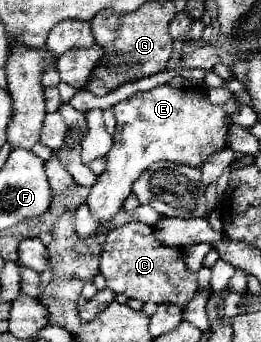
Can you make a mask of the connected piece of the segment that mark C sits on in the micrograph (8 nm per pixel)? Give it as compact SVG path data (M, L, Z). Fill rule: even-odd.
M131 222L107 234L101 254L101 274L105 276L109 290L141 302L169 302L185 308L197 292L197 274L187 270L183 250L163 246L153 236L153 228L141 222Z

